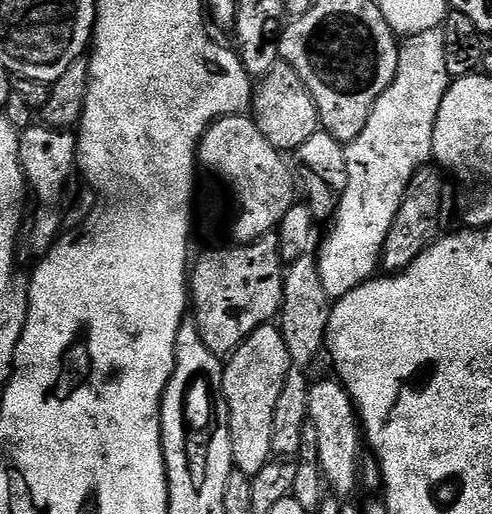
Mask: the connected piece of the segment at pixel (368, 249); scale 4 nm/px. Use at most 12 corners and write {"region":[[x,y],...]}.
{"region":[[444,31],[408,37],[315,252],[330,301],[378,275],[434,159]]}

